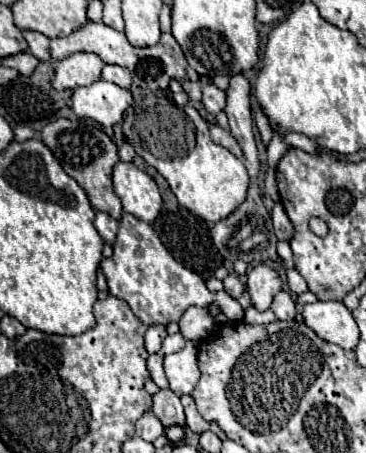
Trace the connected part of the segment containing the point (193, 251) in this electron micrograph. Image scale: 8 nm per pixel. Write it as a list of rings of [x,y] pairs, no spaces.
[[[136,155],[136,157],[134,157],[134,165],[140,167],[142,171],[146,171],[146,173],[156,181],[156,185],[158,185],[158,189],[160,189],[160,193],[162,193],[164,209],[160,211],[160,217],[156,217],[156,221],[152,223],[156,235],[160,237],[160,241],[166,245],[166,249],[170,251],[170,255],[172,255],[176,261],[180,261],[186,269],[198,273],[202,279],[214,277],[214,271],[224,265],[224,259],[222,259],[222,255],[218,253],[218,249],[216,249],[216,245],[214,245],[214,241],[212,241],[212,233],[210,233],[208,225],[206,225],[200,217],[192,215],[188,209],[182,209],[182,207],[180,207],[180,203],[176,201],[174,193],[170,191],[166,179],[164,179],[154,167],[150,167],[142,157]]]

